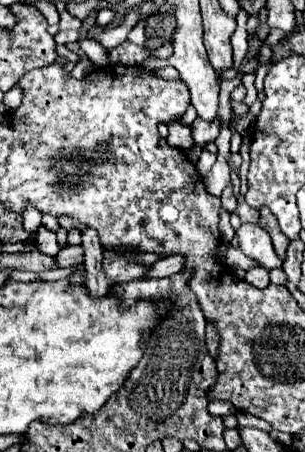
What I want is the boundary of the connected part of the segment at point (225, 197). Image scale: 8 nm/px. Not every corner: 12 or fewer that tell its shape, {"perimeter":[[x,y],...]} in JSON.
{"perimeter":[[231,184],[221,194],[227,212],[235,210],[237,198]]}

